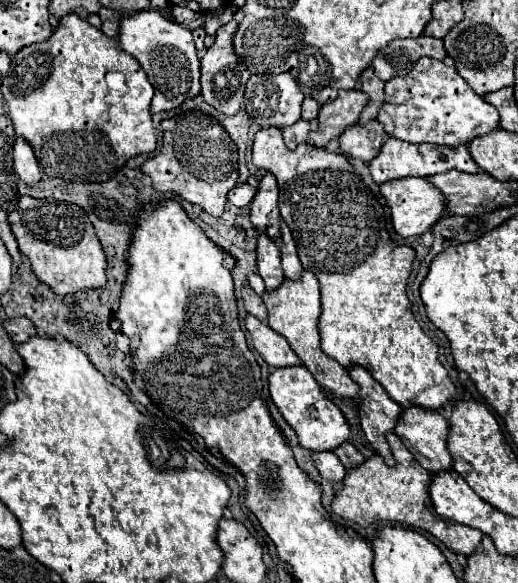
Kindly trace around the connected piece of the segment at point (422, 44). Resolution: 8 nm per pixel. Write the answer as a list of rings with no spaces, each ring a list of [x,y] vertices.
[[[420,35],[416,39],[396,39],[388,49],[382,49],[374,61],[372,67],[376,75],[382,81],[388,81],[398,75],[406,75],[420,57],[432,57],[442,61],[446,57],[446,49],[442,45],[442,39]]]

